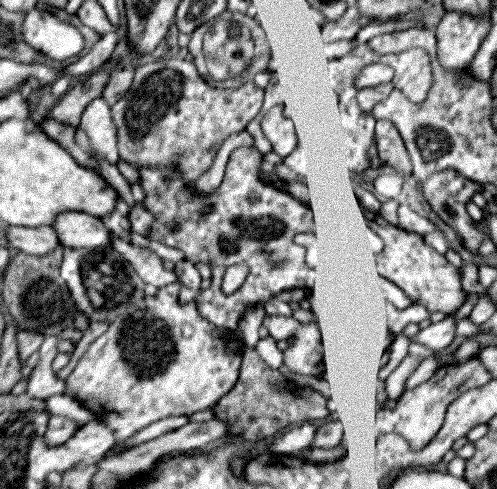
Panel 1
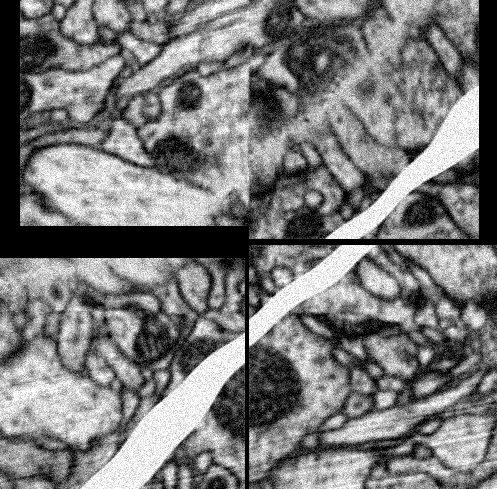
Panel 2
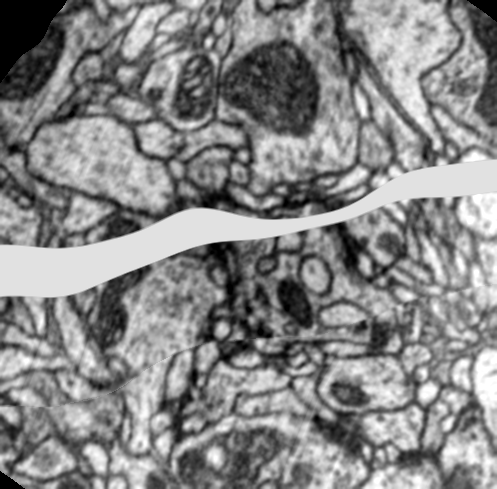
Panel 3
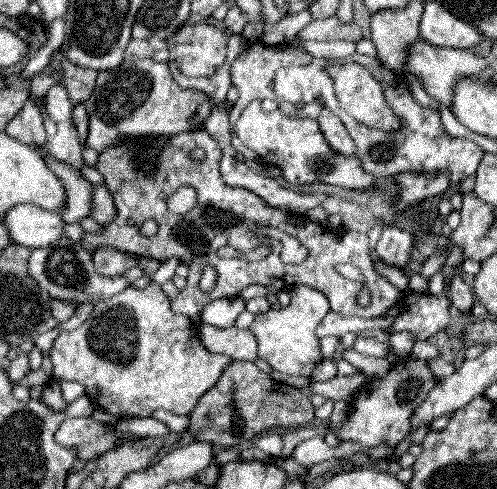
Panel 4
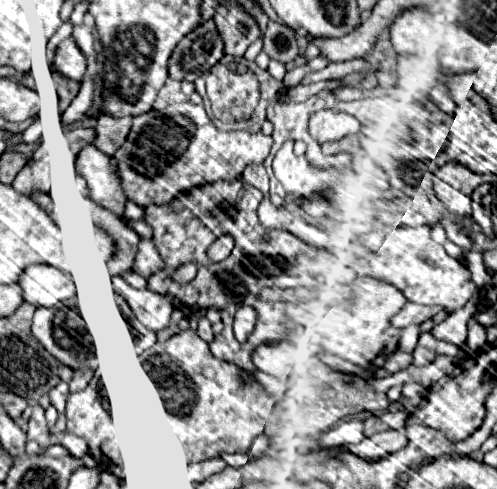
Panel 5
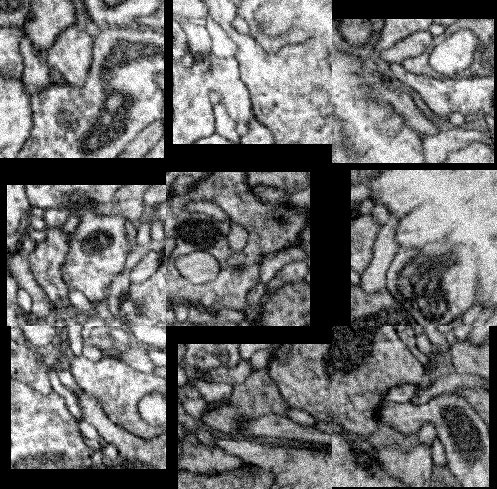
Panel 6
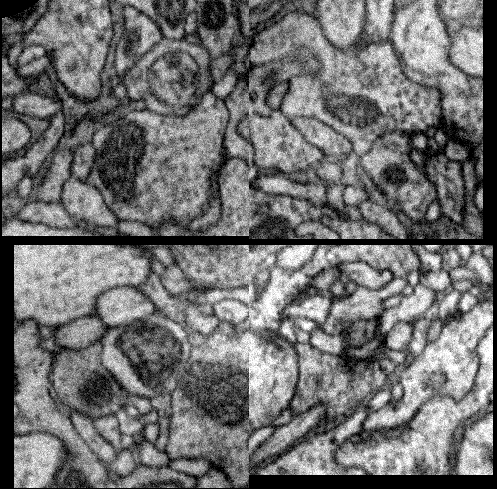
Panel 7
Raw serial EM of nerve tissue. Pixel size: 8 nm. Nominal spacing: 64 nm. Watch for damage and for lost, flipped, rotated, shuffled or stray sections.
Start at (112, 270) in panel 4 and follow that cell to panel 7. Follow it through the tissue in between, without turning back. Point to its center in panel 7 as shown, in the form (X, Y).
(200, 321)

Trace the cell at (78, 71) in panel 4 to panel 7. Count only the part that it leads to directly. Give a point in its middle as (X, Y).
(85, 155)

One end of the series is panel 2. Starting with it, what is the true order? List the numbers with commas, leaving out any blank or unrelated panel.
2, 3, 6, 7, 1, 5, 4

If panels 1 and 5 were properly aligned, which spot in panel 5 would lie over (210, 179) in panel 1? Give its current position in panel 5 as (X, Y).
(228, 220)

